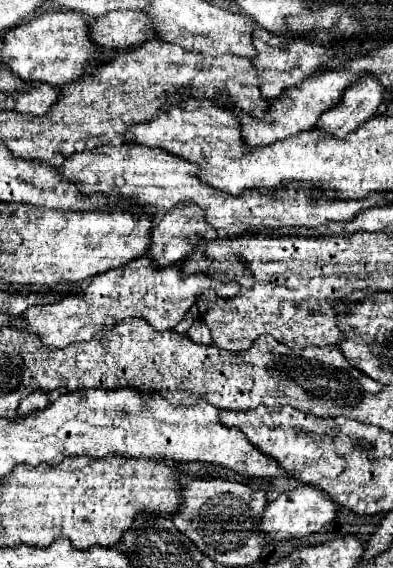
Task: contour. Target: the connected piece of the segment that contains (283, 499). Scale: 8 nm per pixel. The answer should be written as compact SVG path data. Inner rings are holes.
M301 484L295 490L283 492L277 500L267 504L263 512L261 530L269 534L269 542L279 542L287 538L301 538L311 532L319 532L325 524L333 522L339 516L339 506L329 502L329 496L325 496L317 486L313 484Z

